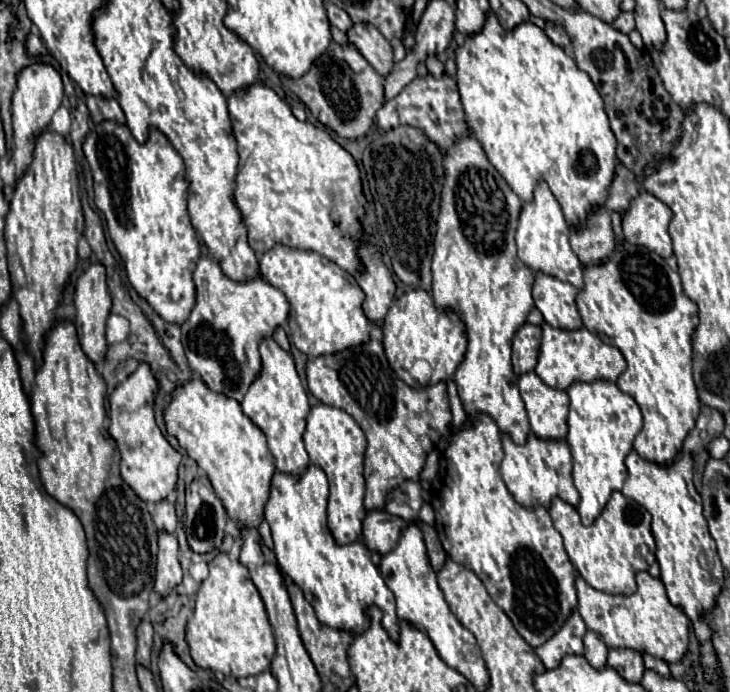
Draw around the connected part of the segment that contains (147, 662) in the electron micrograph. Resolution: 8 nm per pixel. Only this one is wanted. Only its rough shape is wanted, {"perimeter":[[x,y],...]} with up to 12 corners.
{"perimeter":[[143,620],[137,628],[137,662],[151,666],[153,626]]}

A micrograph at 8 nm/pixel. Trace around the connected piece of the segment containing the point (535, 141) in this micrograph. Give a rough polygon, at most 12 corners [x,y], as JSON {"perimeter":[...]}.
{"perimeter":[[529,20],[455,50],[467,126],[523,202],[605,204],[597,88]]}

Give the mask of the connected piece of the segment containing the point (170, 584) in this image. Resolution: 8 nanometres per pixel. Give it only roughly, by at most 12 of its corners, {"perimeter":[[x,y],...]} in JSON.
{"perimeter":[[159,532],[155,592],[169,596],[183,578],[177,538]]}

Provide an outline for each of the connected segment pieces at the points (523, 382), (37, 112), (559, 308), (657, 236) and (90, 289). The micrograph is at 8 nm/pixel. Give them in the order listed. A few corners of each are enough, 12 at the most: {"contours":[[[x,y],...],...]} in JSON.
{"contours":[[[519,376],[531,432],[567,436],[567,392]],[[33,64],[13,94],[13,162],[31,166],[35,140],[61,106],[61,76]],[[535,274],[533,300],[547,324],[583,326],[575,286]],[[641,192],[623,212],[631,244],[669,258],[673,212]],[[105,268],[77,280],[77,336],[93,364],[107,354]]]}

